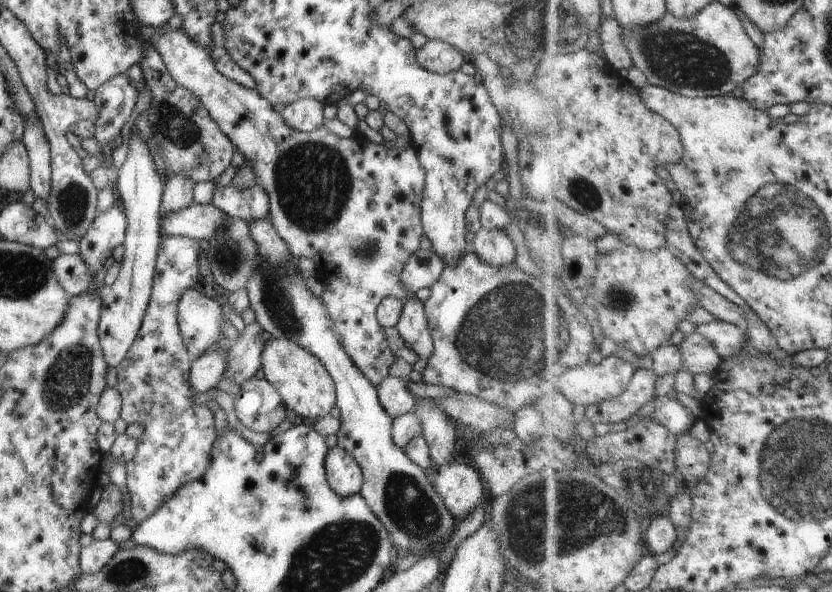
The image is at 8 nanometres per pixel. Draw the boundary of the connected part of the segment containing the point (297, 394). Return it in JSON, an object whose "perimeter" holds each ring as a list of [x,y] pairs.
{"perimeter":[[[271,337],[263,343],[259,375],[275,387],[286,409],[304,422],[324,417],[336,406],[334,384],[321,361],[306,348],[286,338]]]}

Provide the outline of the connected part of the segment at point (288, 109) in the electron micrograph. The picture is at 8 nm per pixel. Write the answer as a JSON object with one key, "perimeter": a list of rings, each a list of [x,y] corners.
{"perimeter":[[[314,98],[297,99],[286,104],[280,115],[289,128],[309,132],[322,124],[323,107],[324,105]]]}

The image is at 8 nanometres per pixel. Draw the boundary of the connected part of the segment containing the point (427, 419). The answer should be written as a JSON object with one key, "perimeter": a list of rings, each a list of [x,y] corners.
{"perimeter":[[[415,399],[412,410],[422,426],[424,442],[433,465],[445,465],[451,462],[453,444],[455,444],[455,423],[431,399]]]}

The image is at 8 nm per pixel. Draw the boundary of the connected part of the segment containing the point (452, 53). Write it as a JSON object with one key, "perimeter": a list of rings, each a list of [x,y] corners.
{"perimeter":[[[437,39],[428,40],[415,54],[420,68],[438,75],[459,70],[459,66],[467,59],[454,46]]]}

